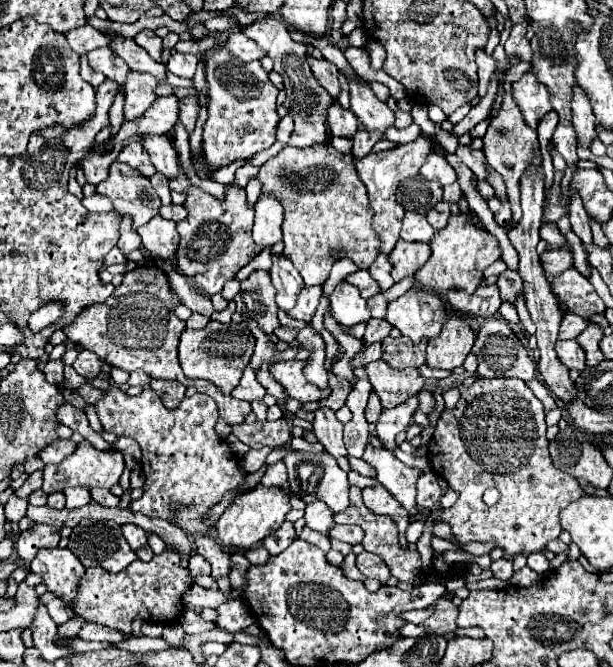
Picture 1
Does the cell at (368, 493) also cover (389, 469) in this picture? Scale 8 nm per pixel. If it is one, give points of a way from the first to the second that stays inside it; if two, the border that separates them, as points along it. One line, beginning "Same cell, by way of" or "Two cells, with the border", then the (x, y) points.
Two cells, with the border (380, 483), (397, 499), (397, 502), (399, 502), (399, 504), (401, 504), (401, 506), (405, 508), (406, 513), (409, 513), (411, 518)

